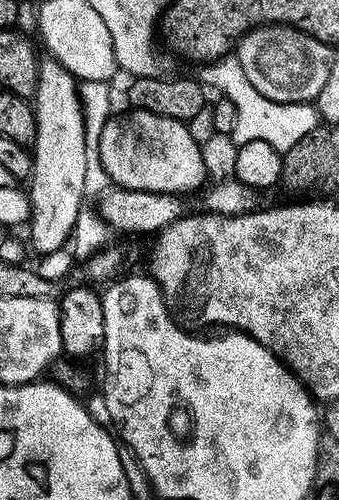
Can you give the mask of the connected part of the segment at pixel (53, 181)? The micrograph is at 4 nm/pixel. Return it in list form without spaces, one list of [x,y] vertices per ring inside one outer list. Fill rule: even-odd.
[[[53,60],[43,61],[38,67],[38,91],[33,96],[32,105],[38,135],[32,147],[34,169],[28,179],[32,212],[29,219],[31,226],[29,245],[33,252],[35,250],[36,255],[43,256],[67,245],[68,239],[78,226],[77,216],[84,208],[85,116],[79,98],[79,83],[62,65]]]

